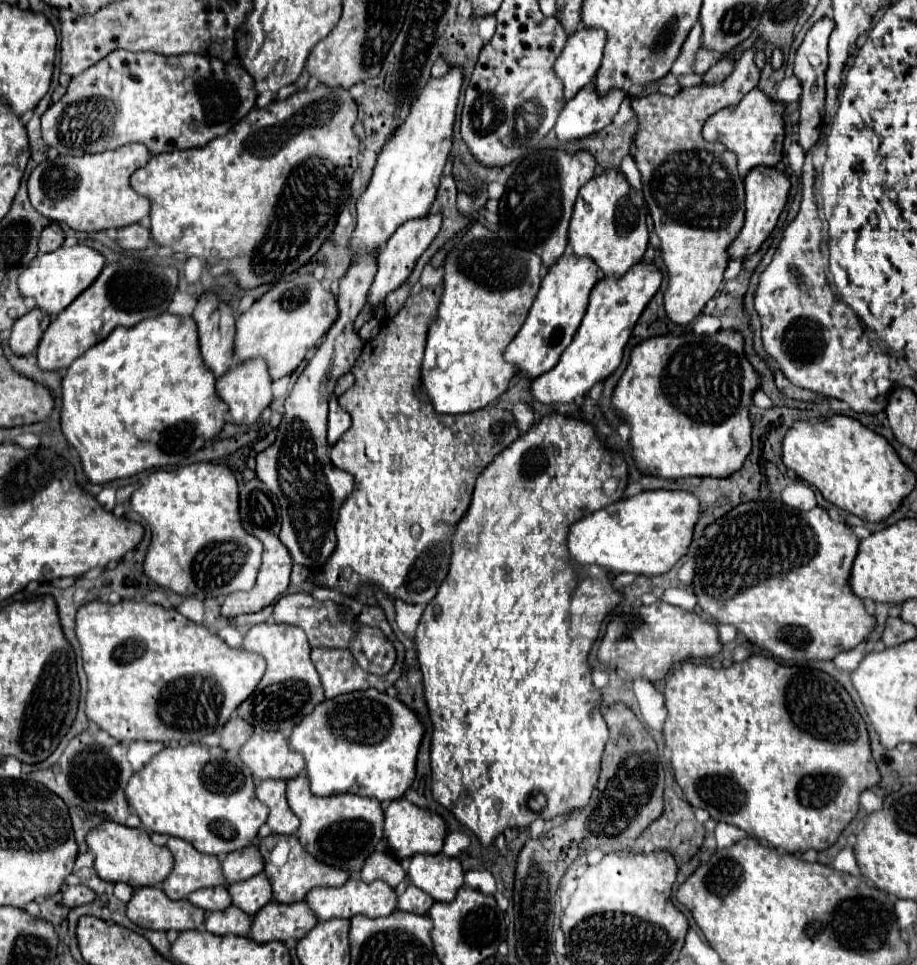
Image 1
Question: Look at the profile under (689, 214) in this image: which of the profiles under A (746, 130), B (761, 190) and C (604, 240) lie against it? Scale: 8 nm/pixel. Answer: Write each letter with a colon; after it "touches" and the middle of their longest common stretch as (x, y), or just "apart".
A: touches (722, 143)
B: touches (743, 219)
C: touches (645, 204)

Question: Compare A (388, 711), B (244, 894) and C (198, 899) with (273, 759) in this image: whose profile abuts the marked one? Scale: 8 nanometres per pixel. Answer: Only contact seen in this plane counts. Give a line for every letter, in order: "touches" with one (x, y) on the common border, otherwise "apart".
A: touches (298, 753)
B: apart
C: apart

